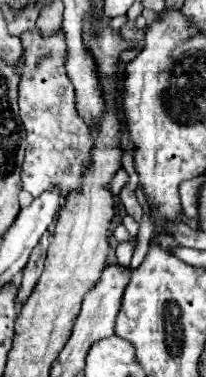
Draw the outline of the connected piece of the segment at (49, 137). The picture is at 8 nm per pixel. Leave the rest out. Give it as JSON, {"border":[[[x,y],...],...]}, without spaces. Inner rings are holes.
{"border":[[[38,27],[20,35],[24,47],[24,69],[18,83],[18,105],[22,123],[26,129],[26,159],[22,165],[22,189],[32,197],[58,185],[62,197],[68,197],[82,179],[88,167],[88,155],[92,149],[90,129],[76,111],[74,85],[66,75],[66,39],[62,27],[50,35],[42,35]]]}

